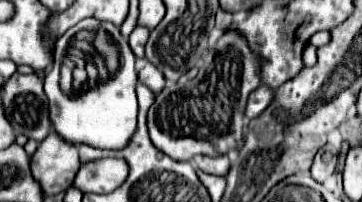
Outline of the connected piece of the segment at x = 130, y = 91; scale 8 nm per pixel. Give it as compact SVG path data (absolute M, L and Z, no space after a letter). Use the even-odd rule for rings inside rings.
M95 24L95 28L105 30L113 40L121 38L121 66L117 70L117 90L106 90L106 81L94 87L91 92L79 92L73 96L65 96L59 88L59 68L53 68L45 76L45 96L49 98L49 116L53 130L71 144L87 144L103 150L121 150L129 144L131 136L137 128L137 70L135 70L135 54L129 50L127 40L121 36L117 28L109 24Z

